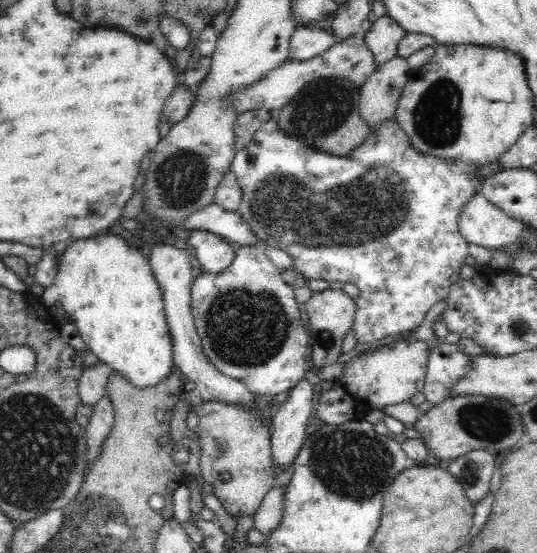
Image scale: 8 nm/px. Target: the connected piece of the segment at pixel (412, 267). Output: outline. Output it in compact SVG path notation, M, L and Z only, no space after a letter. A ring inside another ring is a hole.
M276 117L270 123L265 124L254 135L254 139L247 143L246 147L237 150L231 165L231 171L234 172L236 182L242 190L239 214L244 218L244 221L258 236L258 239L264 241L267 246L278 247L278 249L286 251L294 259L294 267L302 278L324 280L328 283L340 281L352 283L358 287L360 295L355 299L355 319L353 321L354 337L358 345L372 344L384 339L384 337L395 337L414 330L424 321L430 307L442 300L442 297L446 297L450 287L448 278L452 273L459 271L459 267L464 264L464 258L468 256L468 242L461 236L458 218L462 212L462 207L481 188L482 182L474 176L476 166L456 162L456 160L438 159L414 150L394 119L388 120L377 130L372 130L373 136L366 139L363 145L354 149L348 157L338 157L330 153L310 149L302 141L286 137L286 133L282 133L278 129Z

